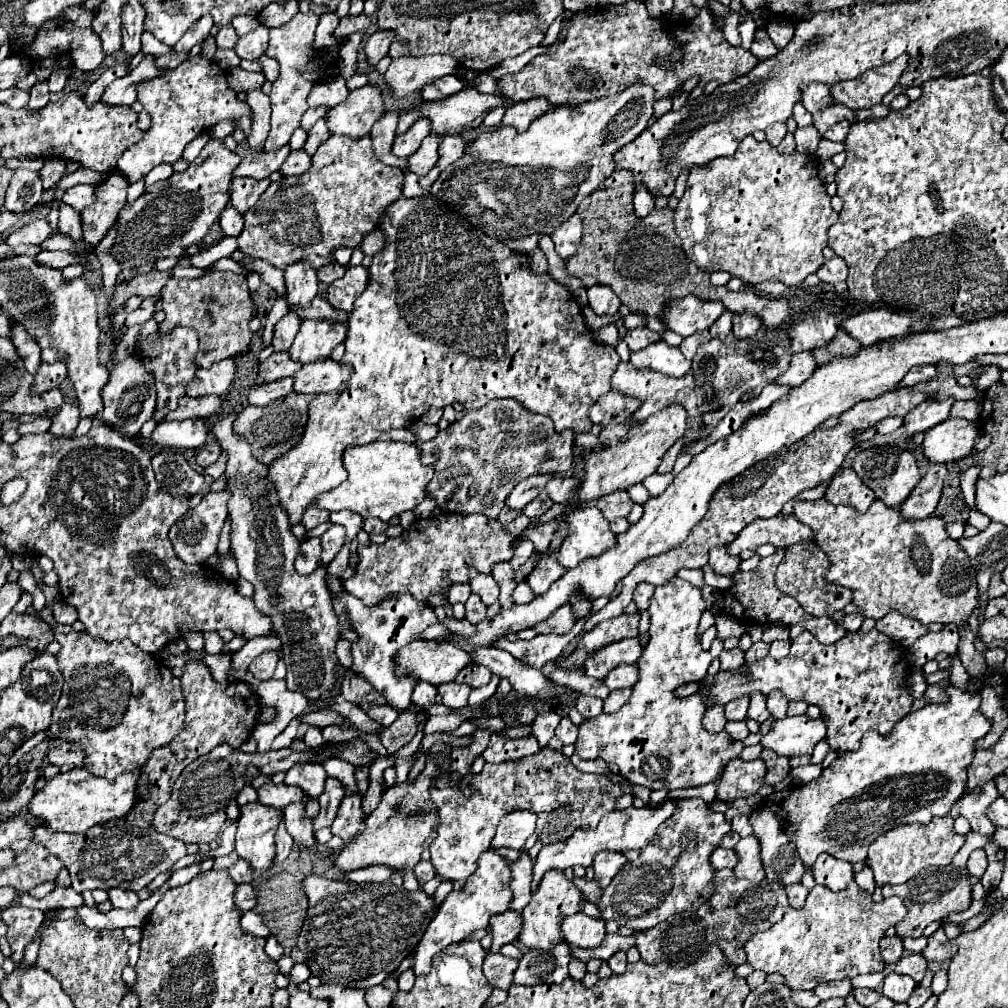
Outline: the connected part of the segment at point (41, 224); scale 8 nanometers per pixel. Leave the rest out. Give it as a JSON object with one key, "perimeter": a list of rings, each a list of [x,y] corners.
{"perimeter":[[[39,218],[27,226],[23,226],[21,230],[9,234],[9,238],[5,240],[5,244],[9,246],[17,246],[17,244],[41,244],[51,236],[51,226],[47,218]]]}

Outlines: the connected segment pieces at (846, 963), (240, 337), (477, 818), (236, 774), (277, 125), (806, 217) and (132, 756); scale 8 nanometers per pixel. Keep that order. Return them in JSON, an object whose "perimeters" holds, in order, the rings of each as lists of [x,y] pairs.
{"perimeters":[[[[851,882],[841,892],[831,892],[825,886],[815,886],[803,908],[787,908],[783,920],[765,932],[757,932],[747,944],[747,962],[755,970],[767,974],[777,972],[787,978],[791,990],[813,990],[827,980],[855,978],[859,974],[883,972],[885,962],[879,952],[879,940],[885,930],[901,922],[907,906],[901,898],[891,896],[873,902],[871,894]]],[[[213,272],[195,280],[171,278],[161,288],[165,320],[159,324],[161,334],[177,326],[191,326],[199,332],[197,368],[209,368],[217,360],[233,358],[247,352],[253,332],[249,330],[251,318],[255,318],[255,308],[251,302],[251,292],[247,288],[247,278],[233,272]]],[[[543,748],[533,756],[525,756],[515,762],[503,762],[503,764],[485,764],[481,774],[469,774],[461,780],[457,788],[431,788],[431,800],[435,802],[439,810],[439,832],[429,846],[431,850],[431,864],[437,870],[437,876],[451,882],[467,880],[477,870],[477,858],[491,848],[491,840],[495,834],[495,828],[499,820],[509,810],[529,810],[537,814],[537,836],[543,844],[555,844],[561,840],[567,840],[575,830],[579,828],[595,828],[599,820],[615,810],[615,802],[621,794],[631,794],[631,784],[615,784],[607,774],[585,774],[579,772],[567,756],[563,756],[561,750]]],[[[359,736],[349,740],[347,746],[339,748],[337,752],[327,748],[317,748],[311,750],[309,754],[305,752],[297,752],[291,748],[283,748],[283,750],[271,750],[267,754],[245,754],[241,750],[231,748],[229,744],[219,744],[213,752],[209,752],[207,756],[197,758],[195,762],[191,762],[183,774],[177,778],[171,798],[157,808],[155,812],[155,820],[153,820],[153,828],[161,834],[167,834],[171,838],[177,838],[185,844],[209,844],[215,842],[219,836],[219,830],[225,822],[225,808],[231,800],[237,798],[239,790],[245,784],[245,770],[249,764],[255,764],[261,768],[261,774],[275,774],[275,772],[287,772],[293,764],[299,762],[313,762],[313,754],[321,756],[321,758],[341,758],[353,766],[371,766],[371,762],[375,760],[377,752],[373,752],[365,740],[361,740]]],[[[299,12],[287,24],[269,30],[269,48],[267,48],[265,54],[279,62],[281,74],[273,82],[273,90],[271,90],[273,114],[271,114],[271,132],[269,132],[269,138],[263,146],[265,152],[279,150],[281,146],[285,146],[289,142],[291,132],[301,124],[301,116],[307,110],[307,94],[315,86],[313,76],[321,76],[325,70],[337,68],[337,64],[323,64],[323,60],[319,58],[319,50],[311,48],[317,24],[319,24],[319,18],[317,18],[315,12],[307,12],[307,14]]],[[[753,136],[745,138],[733,156],[717,158],[717,160],[709,162],[709,166],[701,166],[701,168],[691,170],[689,180],[687,180],[687,190],[685,190],[685,194],[679,200],[679,206],[675,210],[675,230],[677,230],[679,238],[683,240],[683,250],[685,250],[687,258],[691,258],[705,272],[725,270],[731,276],[741,278],[749,286],[757,286],[757,284],[761,284],[765,280],[771,280],[771,278],[781,280],[785,286],[799,286],[799,284],[803,284],[803,280],[809,274],[815,274],[823,266],[823,262],[825,262],[823,248],[827,246],[827,230],[829,230],[829,226],[833,226],[837,222],[837,212],[831,208],[831,198],[827,196],[825,184],[821,182],[821,178],[817,174],[819,174],[819,166],[817,166],[815,158],[799,154],[799,152],[779,154],[767,140],[765,142],[757,142]]],[[[85,632],[55,634],[55,640],[61,644],[57,664],[65,676],[65,684],[63,694],[53,710],[49,734],[67,740],[79,738],[79,746],[87,750],[85,768],[91,774],[113,780],[123,772],[141,768],[155,748],[169,744],[181,732],[181,726],[185,724],[185,698],[181,682],[163,662],[143,652],[129,640],[105,642],[101,638],[89,638]]]]}

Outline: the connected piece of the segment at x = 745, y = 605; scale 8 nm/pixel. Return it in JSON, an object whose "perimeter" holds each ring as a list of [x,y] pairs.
{"perimeter":[[[777,548],[777,552],[773,556],[767,556],[767,558],[761,558],[759,560],[759,566],[755,570],[749,570],[749,572],[737,572],[733,574],[733,584],[731,588],[723,590],[721,592],[721,606],[719,610],[723,614],[729,614],[741,622],[757,622],[757,624],[769,624],[769,622],[781,622],[785,626],[803,626],[807,628],[811,634],[815,634],[815,638],[819,638],[821,644],[833,644],[837,640],[841,640],[847,630],[839,624],[835,624],[829,616],[823,616],[823,618],[817,618],[817,616],[811,616],[807,614],[797,602],[795,598],[791,596],[783,596],[777,588],[775,588],[775,570],[777,566],[781,564],[785,556],[785,548]]]}

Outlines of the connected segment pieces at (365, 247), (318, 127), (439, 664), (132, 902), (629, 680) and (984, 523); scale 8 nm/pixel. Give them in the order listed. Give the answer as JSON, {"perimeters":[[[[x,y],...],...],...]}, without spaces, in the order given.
{"perimeters":[[[[373,230],[373,234],[367,234],[363,240],[361,240],[361,248],[363,254],[369,254],[369,256],[375,256],[385,244],[385,238],[383,238],[383,232],[381,230]]],[[[319,120],[309,132],[307,132],[309,136],[307,136],[307,142],[305,142],[305,146],[303,146],[303,150],[309,154],[309,156],[313,156],[315,152],[317,152],[317,148],[331,136],[329,134],[329,130],[327,130],[327,124],[325,124],[325,120]]],[[[413,640],[409,646],[397,650],[395,670],[397,678],[413,676],[439,686],[455,680],[459,670],[471,662],[471,654],[461,650],[455,642]]],[[[109,888],[109,900],[113,904],[113,908],[135,908],[139,904],[139,898],[133,890],[125,890],[125,888]]],[[[621,664],[609,672],[609,676],[603,680],[603,684],[609,690],[633,688],[637,684],[637,678],[639,678],[639,666],[637,664]]],[[[971,510],[969,512],[969,520],[967,520],[971,526],[975,526],[975,528],[979,528],[979,530],[985,530],[987,526],[989,526],[989,518],[985,516],[985,514],[981,514],[981,512],[977,512],[977,510]]]]}

